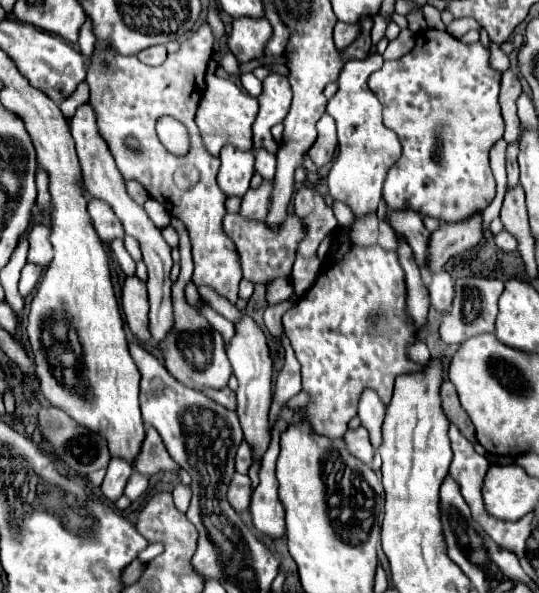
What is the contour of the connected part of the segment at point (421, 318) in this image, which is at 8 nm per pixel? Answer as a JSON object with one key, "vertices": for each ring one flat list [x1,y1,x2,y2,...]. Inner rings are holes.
{"vertices":[[400,240,400,248,398,248,398,258,400,258,400,266,406,274,406,288,408,288,408,300,406,300,406,310,412,316,414,324,420,328,426,322,426,314,428,314,428,290,422,282,420,276,420,268,412,256,410,246,406,246,406,242]]}

